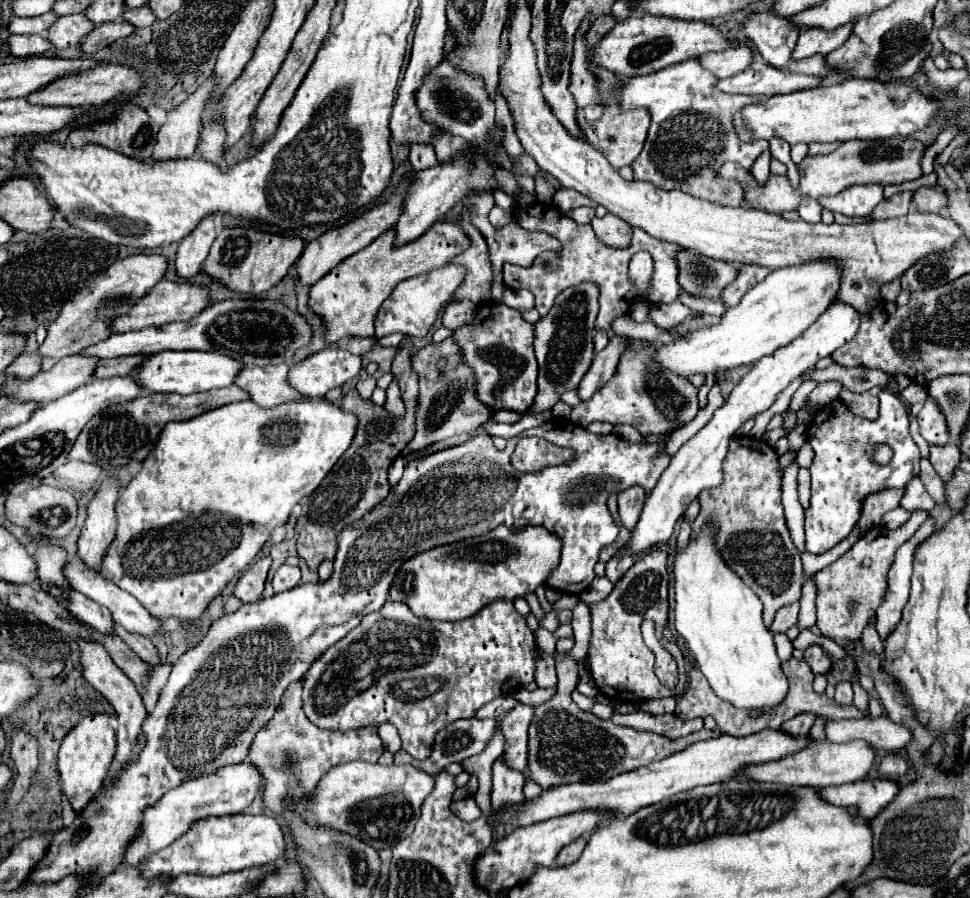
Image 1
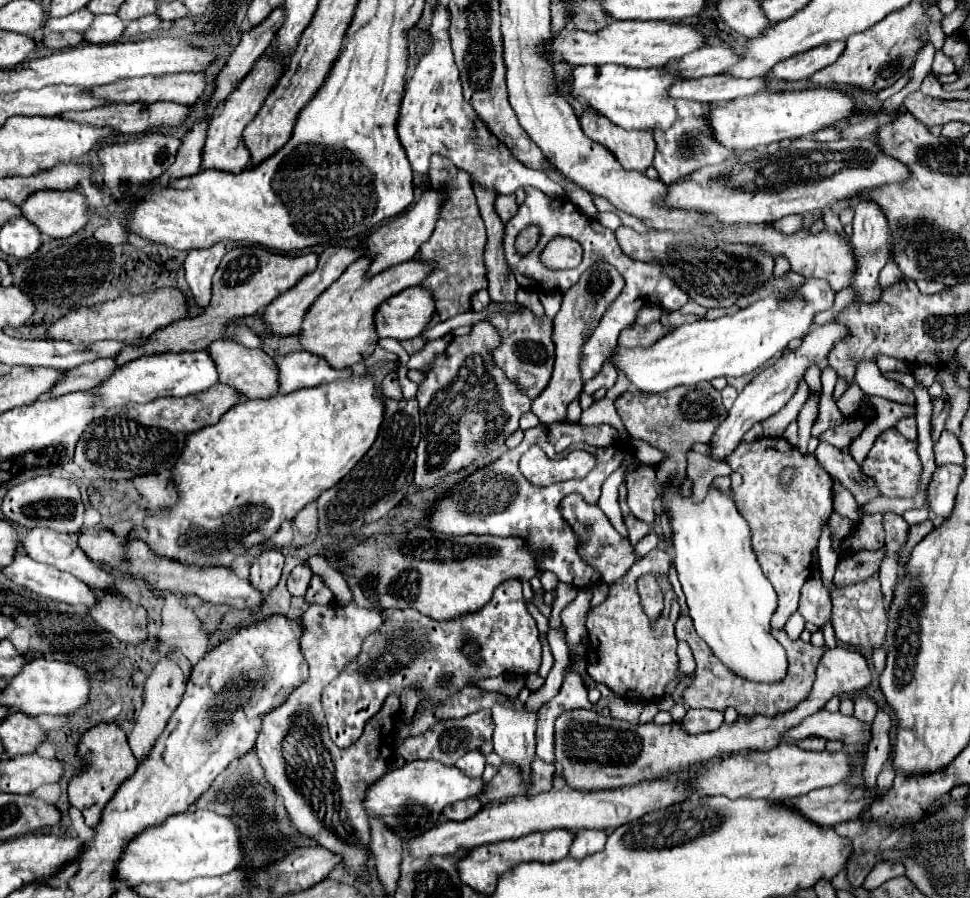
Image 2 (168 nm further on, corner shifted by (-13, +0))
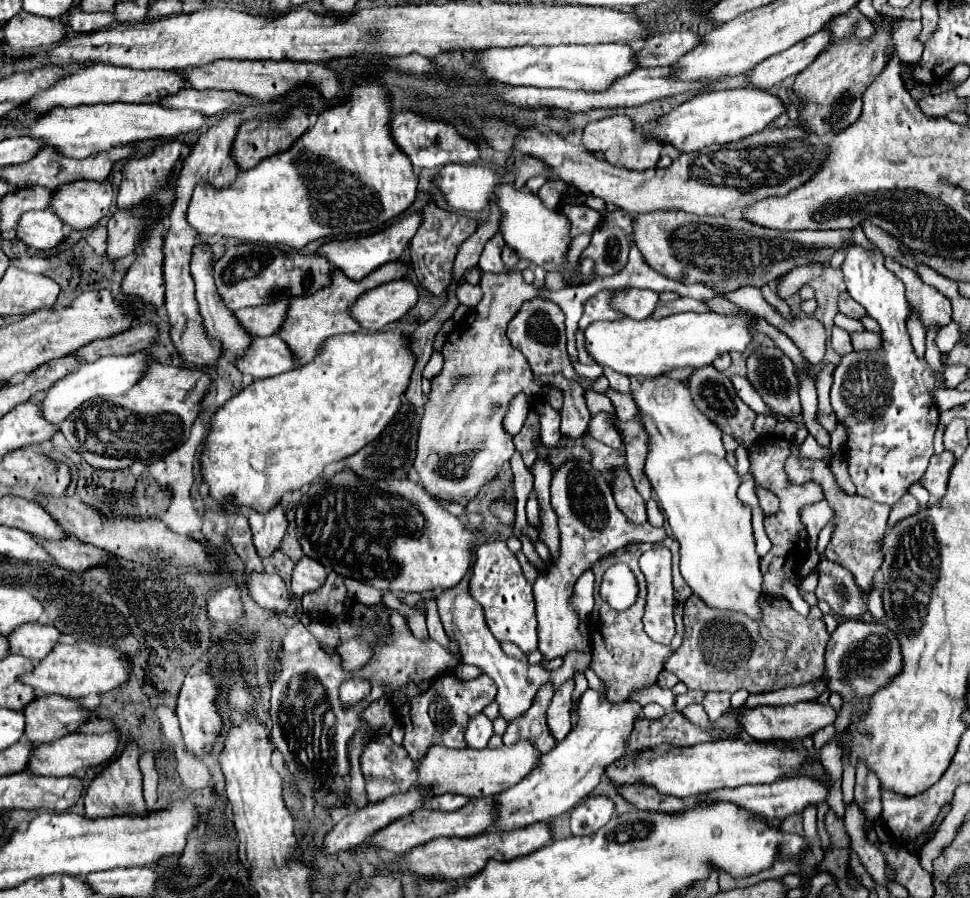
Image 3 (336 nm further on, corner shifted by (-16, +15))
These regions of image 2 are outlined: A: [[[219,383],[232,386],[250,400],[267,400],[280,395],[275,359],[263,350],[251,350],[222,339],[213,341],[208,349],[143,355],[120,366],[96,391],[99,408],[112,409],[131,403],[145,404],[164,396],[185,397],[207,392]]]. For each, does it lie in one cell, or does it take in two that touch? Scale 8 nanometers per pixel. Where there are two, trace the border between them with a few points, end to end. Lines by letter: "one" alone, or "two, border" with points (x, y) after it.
A: two, border (208, 349), (215, 363), (220, 382)

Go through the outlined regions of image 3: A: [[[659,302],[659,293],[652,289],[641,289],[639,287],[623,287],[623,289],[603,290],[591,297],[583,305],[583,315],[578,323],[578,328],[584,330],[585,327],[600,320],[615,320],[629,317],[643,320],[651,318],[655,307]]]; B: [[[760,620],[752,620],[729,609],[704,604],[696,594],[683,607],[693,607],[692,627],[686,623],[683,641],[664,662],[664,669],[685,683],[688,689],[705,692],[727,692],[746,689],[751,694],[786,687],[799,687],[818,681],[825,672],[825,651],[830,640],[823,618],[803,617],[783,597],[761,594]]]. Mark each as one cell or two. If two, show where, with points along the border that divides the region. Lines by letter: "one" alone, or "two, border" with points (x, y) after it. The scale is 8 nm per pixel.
A: two, border (610, 291), (611, 307), (624, 316)
B: one

